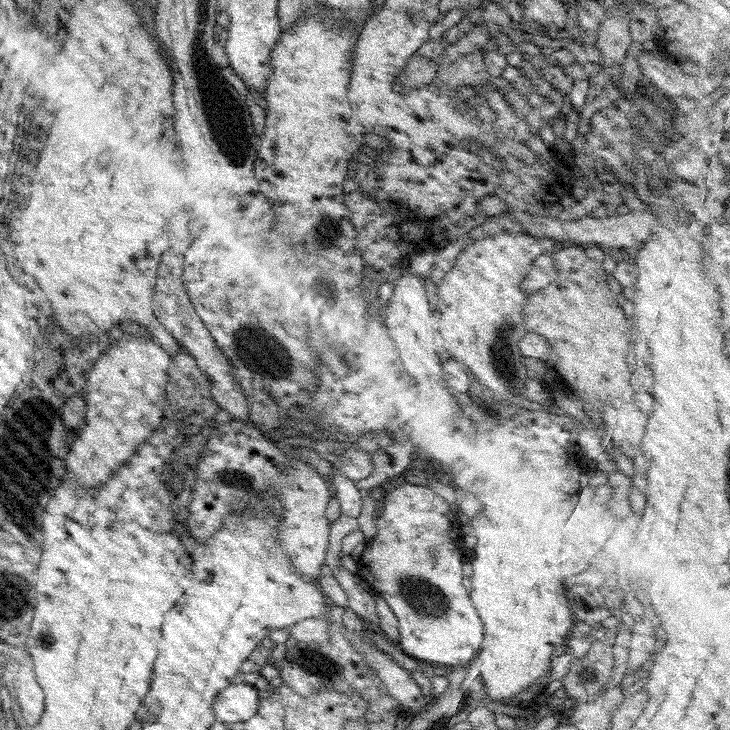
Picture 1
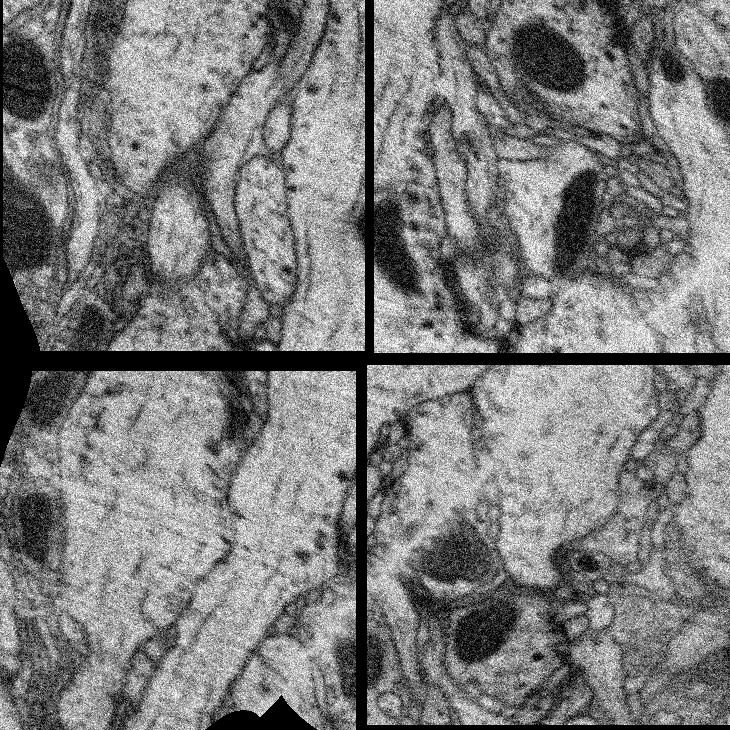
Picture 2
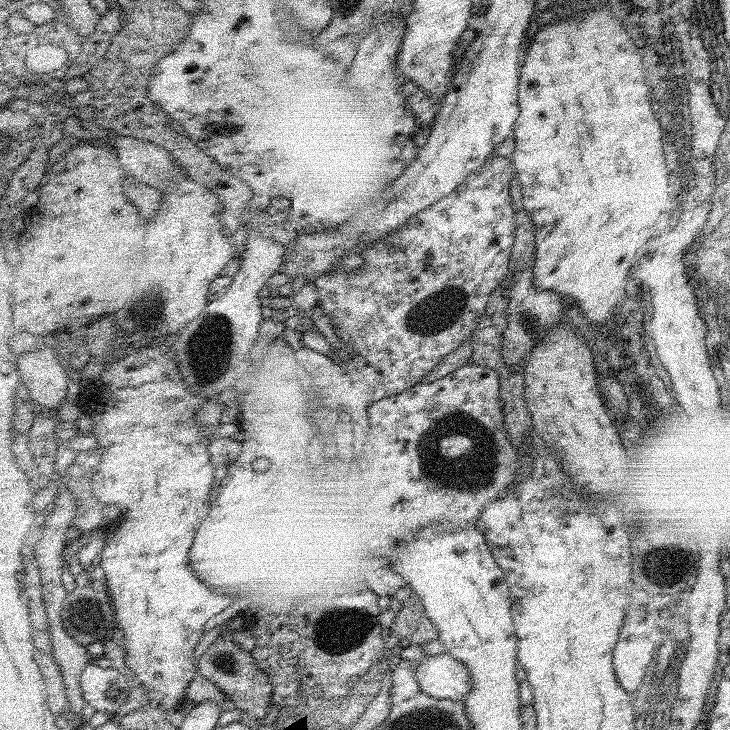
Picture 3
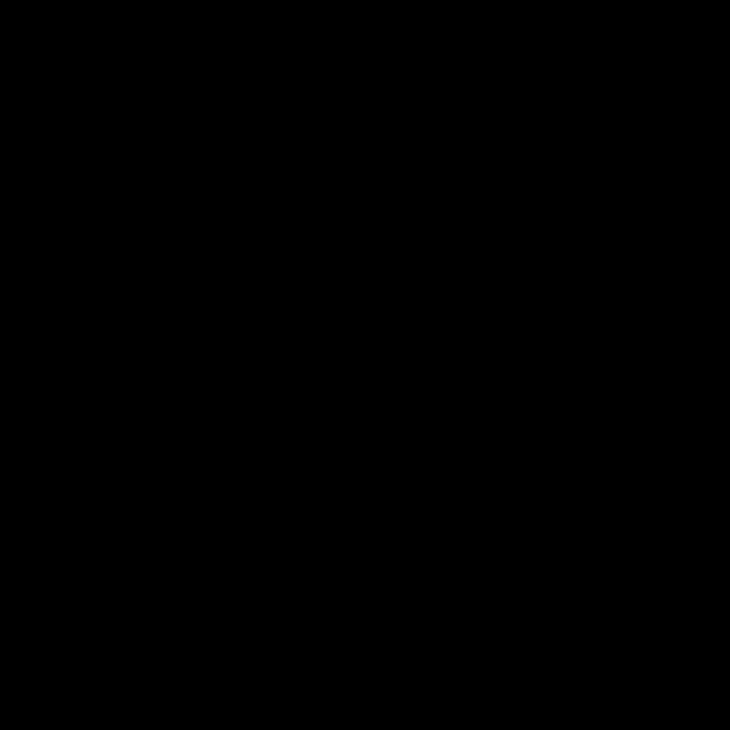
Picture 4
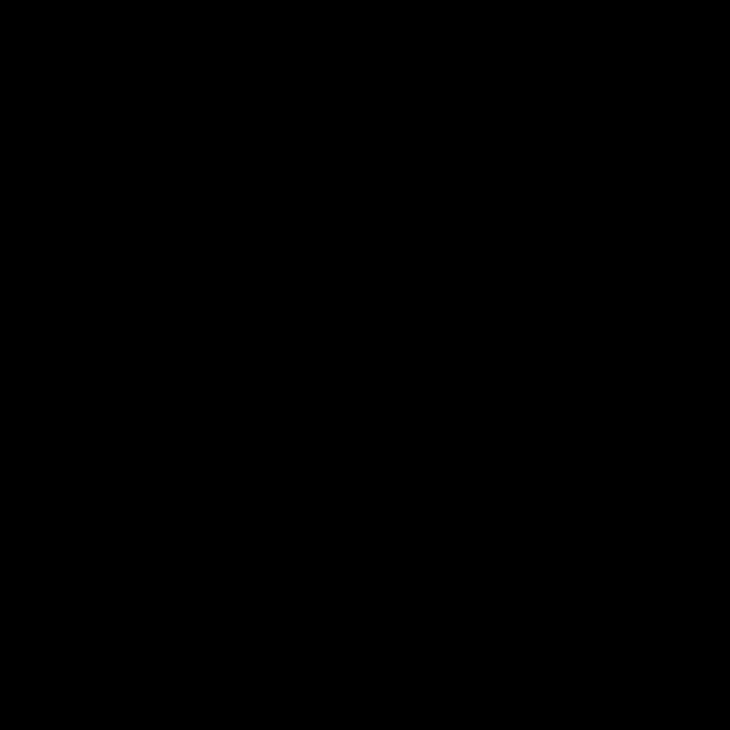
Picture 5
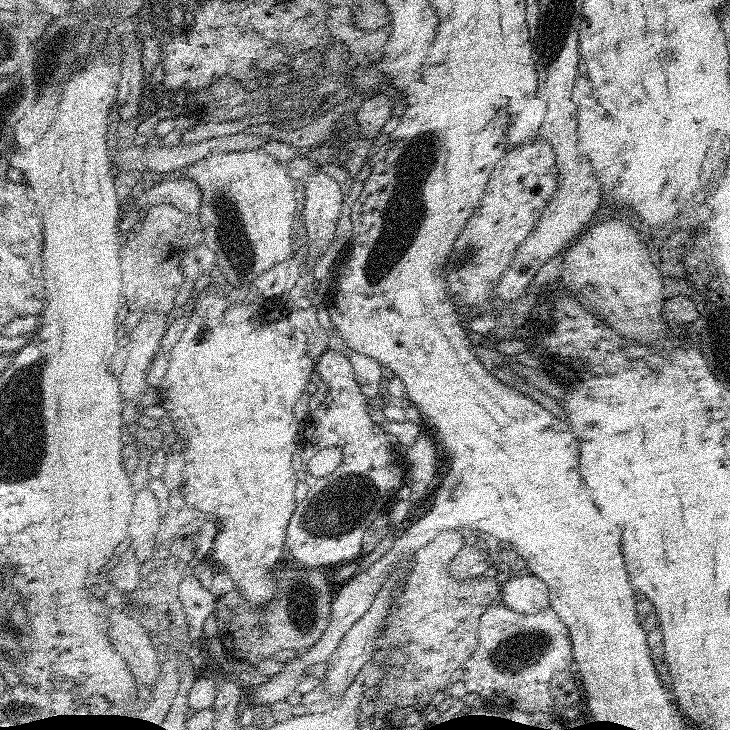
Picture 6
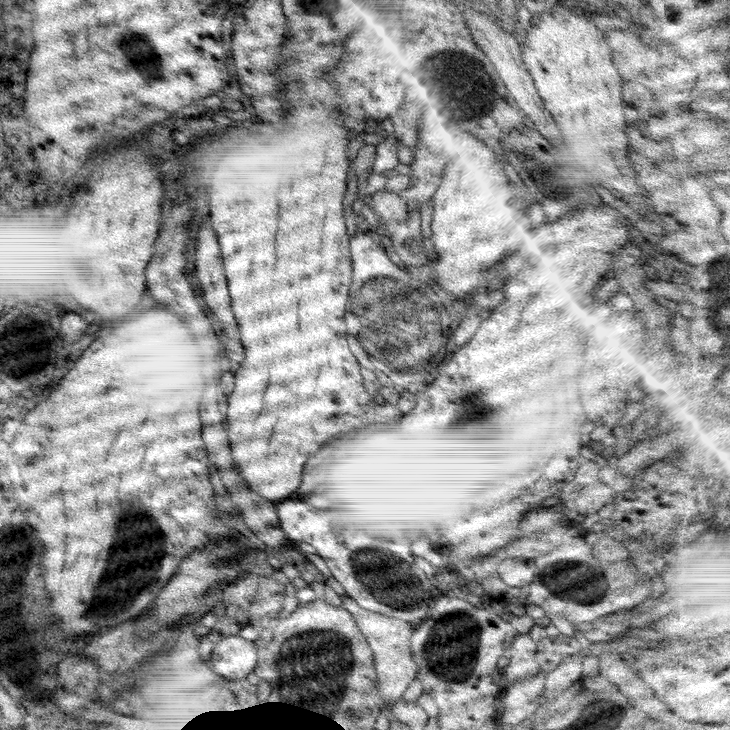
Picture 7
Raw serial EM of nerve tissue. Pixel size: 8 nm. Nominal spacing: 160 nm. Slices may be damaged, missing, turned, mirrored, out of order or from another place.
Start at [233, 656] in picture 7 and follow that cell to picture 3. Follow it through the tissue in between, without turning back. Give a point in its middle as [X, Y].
[441, 677]

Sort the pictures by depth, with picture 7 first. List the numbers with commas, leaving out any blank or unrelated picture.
7, 2, 6, 1, 3

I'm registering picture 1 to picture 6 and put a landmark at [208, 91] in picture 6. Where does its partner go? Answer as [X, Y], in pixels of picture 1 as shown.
[520, 165]

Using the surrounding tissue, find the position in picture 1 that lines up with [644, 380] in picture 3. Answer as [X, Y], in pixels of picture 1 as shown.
[34, 410]

